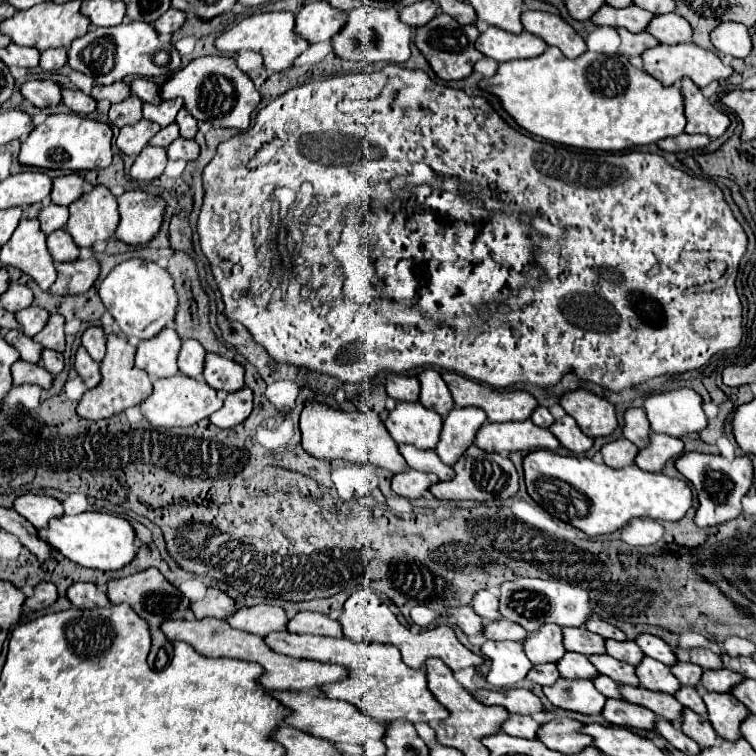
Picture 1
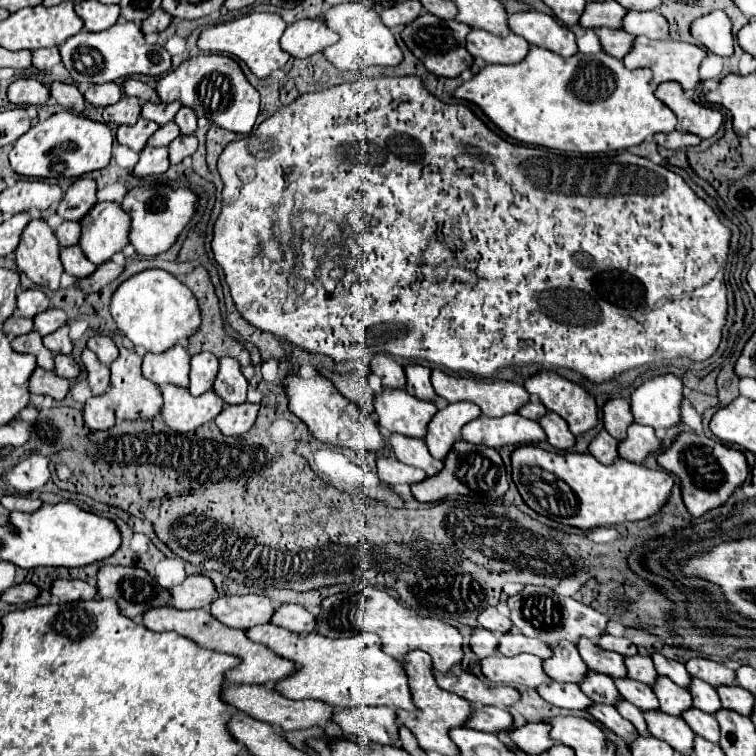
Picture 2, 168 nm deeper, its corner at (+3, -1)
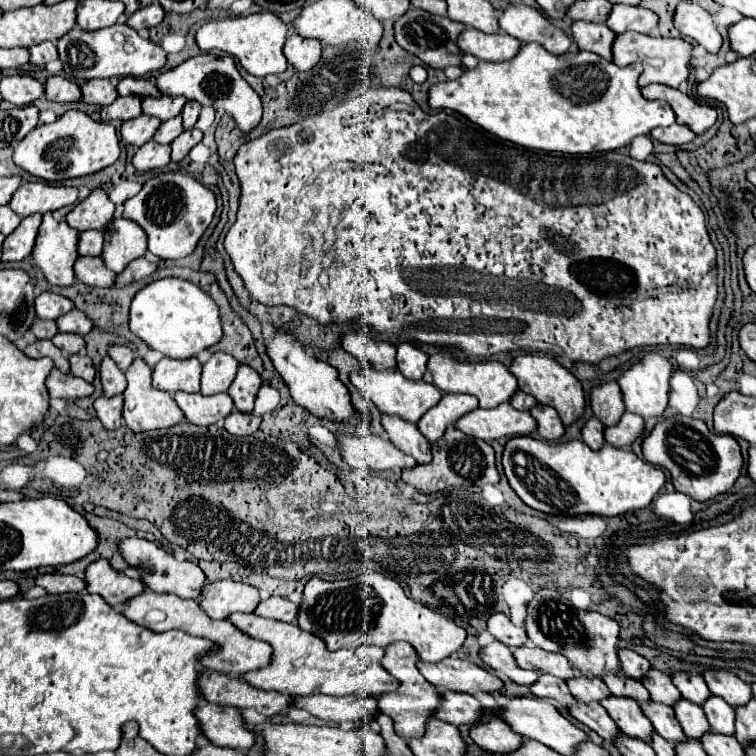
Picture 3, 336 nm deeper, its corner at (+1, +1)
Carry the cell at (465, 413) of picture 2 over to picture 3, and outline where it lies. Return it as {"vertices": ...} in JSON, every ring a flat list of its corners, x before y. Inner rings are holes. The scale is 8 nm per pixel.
{"vertices":[[442,394,440,402,432,406,420,420,418,420,418,430,428,438,428,442,438,440,446,426,454,424,460,416,466,412,472,412,478,408,478,400,470,394]]}

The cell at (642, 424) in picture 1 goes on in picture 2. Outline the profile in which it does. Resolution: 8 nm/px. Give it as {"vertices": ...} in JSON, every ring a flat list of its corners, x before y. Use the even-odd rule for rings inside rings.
{"vertices":[[612,398,612,400,608,400,604,404,602,412,604,412,604,428,616,440,622,442,626,438,628,426,634,422,632,410,630,410,630,402,626,398]]}

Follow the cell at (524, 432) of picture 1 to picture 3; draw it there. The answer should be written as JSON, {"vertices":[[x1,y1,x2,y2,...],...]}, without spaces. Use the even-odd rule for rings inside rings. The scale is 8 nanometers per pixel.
{"vertices":[[502,402,492,410,476,408,454,424,460,432,492,442,502,436,524,436,536,430,536,420,530,412,520,412,510,406,510,402]]}

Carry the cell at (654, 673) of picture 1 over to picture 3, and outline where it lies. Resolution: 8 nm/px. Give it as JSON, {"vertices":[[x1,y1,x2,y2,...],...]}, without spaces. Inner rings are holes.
{"vertices":[[680,700,678,708,674,708,674,712,676,712,676,720,680,722,680,726,688,738,700,740,704,734,712,732,704,710,698,708,696,704,690,704,688,700]]}

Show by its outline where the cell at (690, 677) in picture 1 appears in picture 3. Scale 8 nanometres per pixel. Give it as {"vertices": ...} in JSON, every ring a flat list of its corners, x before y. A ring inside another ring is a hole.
{"vertices":[[712,696,710,700,706,700,706,704,702,706,706,712,706,718,710,722,710,726,714,728,714,732,724,734,724,736,734,736,734,708,730,708,726,702,718,700,718,696]]}

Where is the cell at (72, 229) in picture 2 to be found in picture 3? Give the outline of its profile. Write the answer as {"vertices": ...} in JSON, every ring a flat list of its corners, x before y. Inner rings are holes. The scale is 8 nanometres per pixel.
{"vertices":[[92,230,80,234,80,242,78,242,80,256,100,256,102,248,104,248,104,232]]}

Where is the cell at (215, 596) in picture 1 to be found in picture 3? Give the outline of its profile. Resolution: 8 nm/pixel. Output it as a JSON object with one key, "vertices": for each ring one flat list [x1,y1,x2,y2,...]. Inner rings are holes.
{"vertices":[[142,538,118,540,118,550,120,550,122,558,128,562,130,568,140,570,140,580,146,584,148,590,154,590,154,592,170,592,170,594,176,594,180,598,198,600,198,596,202,592,202,584,206,582,206,576,204,576,204,572,196,564,192,564,188,560,176,560,164,548,156,546,150,540,142,540]]}

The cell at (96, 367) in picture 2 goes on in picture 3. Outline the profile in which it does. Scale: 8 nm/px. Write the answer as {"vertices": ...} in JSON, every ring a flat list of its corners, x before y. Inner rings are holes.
{"vertices":[[104,358,100,366,100,376,102,376,102,386,104,386,106,396,118,396,128,386,124,372,114,364,112,358]]}

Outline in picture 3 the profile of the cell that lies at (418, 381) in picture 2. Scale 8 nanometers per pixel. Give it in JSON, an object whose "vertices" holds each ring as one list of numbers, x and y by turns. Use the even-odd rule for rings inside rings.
{"vertices":[[400,342,396,346,396,366,400,372,404,372,406,378,418,380,426,374,426,364,428,364,428,354,422,352,418,346,412,342]]}

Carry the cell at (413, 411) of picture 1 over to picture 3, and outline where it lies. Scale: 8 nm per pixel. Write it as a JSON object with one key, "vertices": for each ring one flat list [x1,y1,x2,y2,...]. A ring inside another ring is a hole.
{"vertices":[[362,362,362,368,354,370,350,374,350,382,362,392,362,396,366,396,368,400,372,400,372,404,384,412,384,414,394,414,394,416,402,416,404,420,410,420,410,422,418,422,420,416,430,408,434,406,442,392,432,384,432,382,426,382,426,380,410,380,410,378,404,378,402,372,398,372,396,368,374,368,366,362]]}

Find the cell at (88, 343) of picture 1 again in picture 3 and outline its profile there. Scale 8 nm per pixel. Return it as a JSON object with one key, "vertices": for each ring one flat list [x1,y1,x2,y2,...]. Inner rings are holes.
{"vertices":[[110,346,110,358,118,364,120,370,126,370,134,362,134,352,128,346]]}

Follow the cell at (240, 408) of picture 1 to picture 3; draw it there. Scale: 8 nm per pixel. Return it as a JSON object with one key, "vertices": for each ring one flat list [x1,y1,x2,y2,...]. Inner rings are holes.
{"vertices":[[234,410,224,420,224,428,234,436,250,436,260,428,260,418,254,414,242,414,242,412]]}

